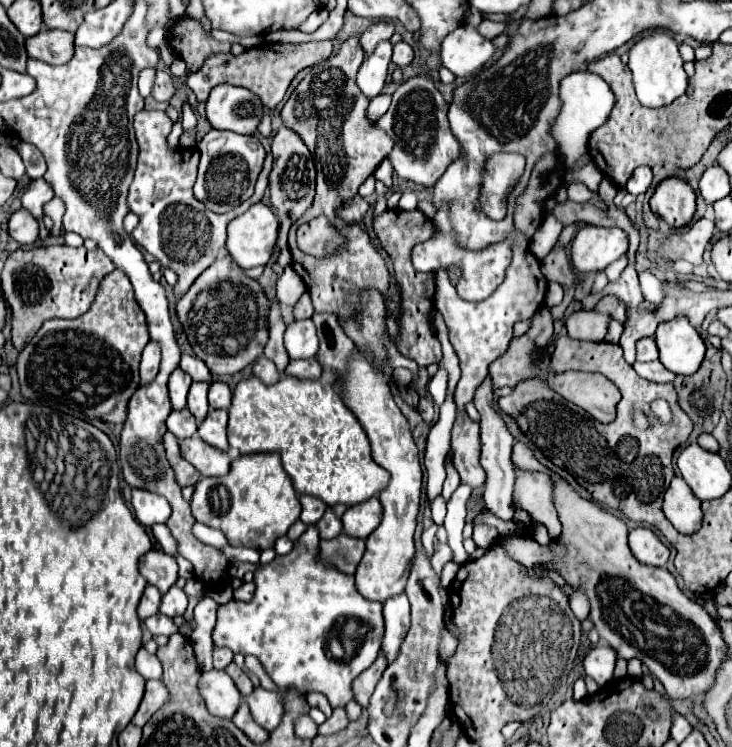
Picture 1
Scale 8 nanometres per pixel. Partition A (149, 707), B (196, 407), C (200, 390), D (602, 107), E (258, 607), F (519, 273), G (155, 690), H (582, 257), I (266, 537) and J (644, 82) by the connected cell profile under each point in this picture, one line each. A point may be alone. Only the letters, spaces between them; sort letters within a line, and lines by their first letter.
A G
B C
D
E
F
H
I
J

